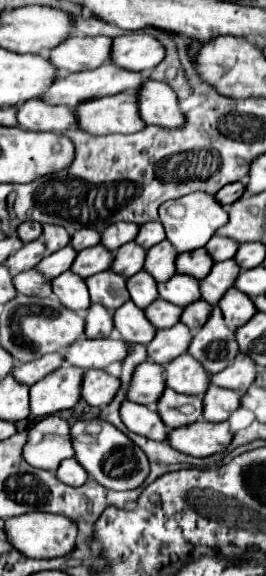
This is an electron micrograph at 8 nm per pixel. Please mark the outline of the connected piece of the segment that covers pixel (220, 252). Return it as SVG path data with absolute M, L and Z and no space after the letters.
M212 236L208 240L208 246L204 246L204 250L208 250L208 254L212 254L212 258L216 258L216 262L220 260L230 260L236 254L238 244L230 238L222 238L222 236Z

